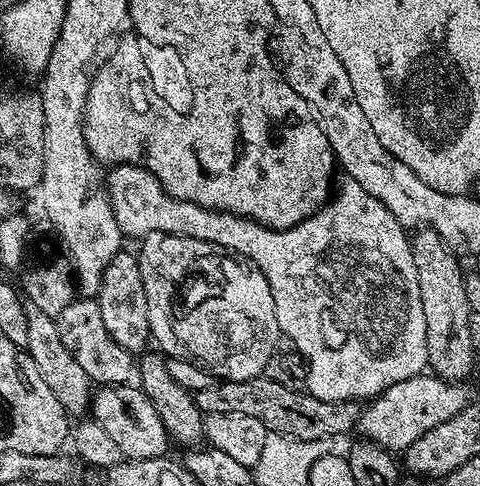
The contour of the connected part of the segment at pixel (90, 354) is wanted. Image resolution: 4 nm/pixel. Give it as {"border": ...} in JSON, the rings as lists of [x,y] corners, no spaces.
{"border":[[[76,298],[61,310],[57,317],[57,330],[61,330],[61,342],[65,342],[69,354],[81,365],[81,370],[91,379],[92,385],[110,386],[126,384],[133,376],[133,356],[125,351],[105,330],[105,321],[101,318],[101,306],[95,298]]]}

